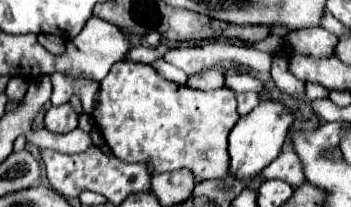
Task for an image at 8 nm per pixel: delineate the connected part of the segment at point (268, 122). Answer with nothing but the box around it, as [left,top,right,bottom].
[228,100,294,182]

